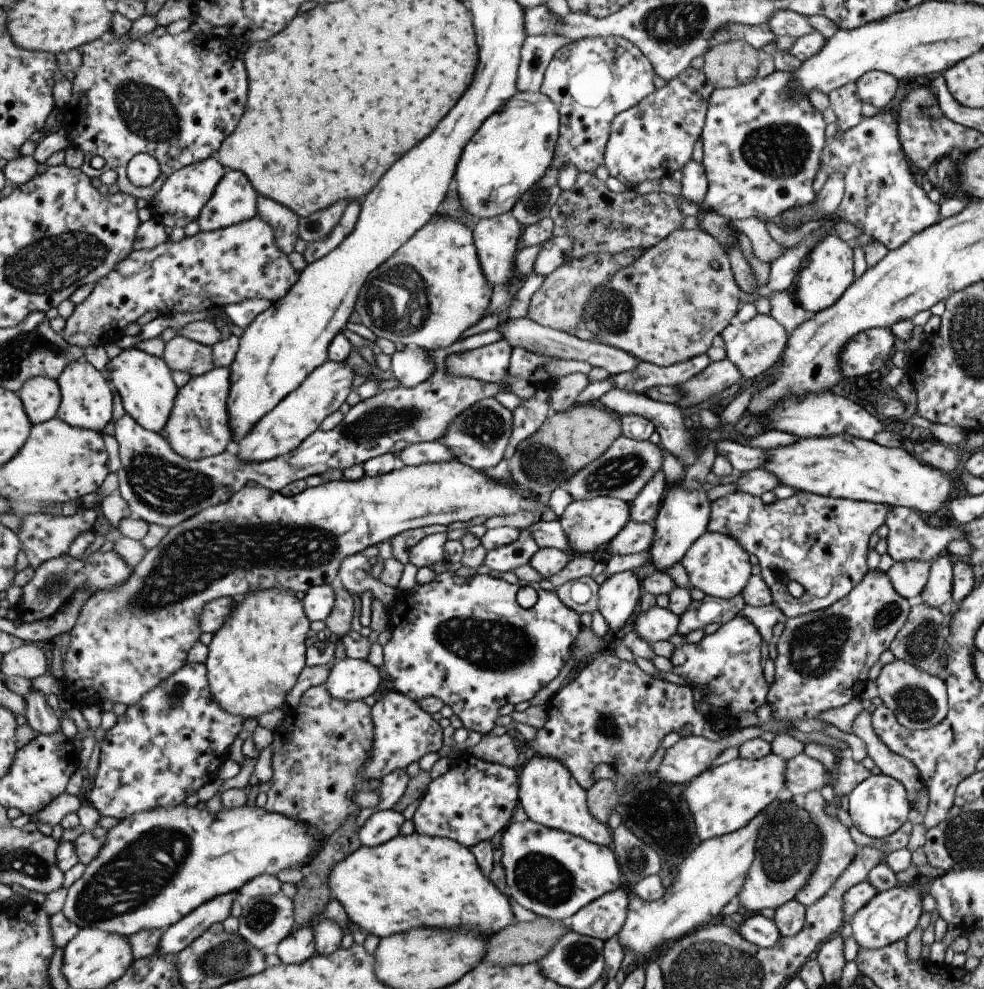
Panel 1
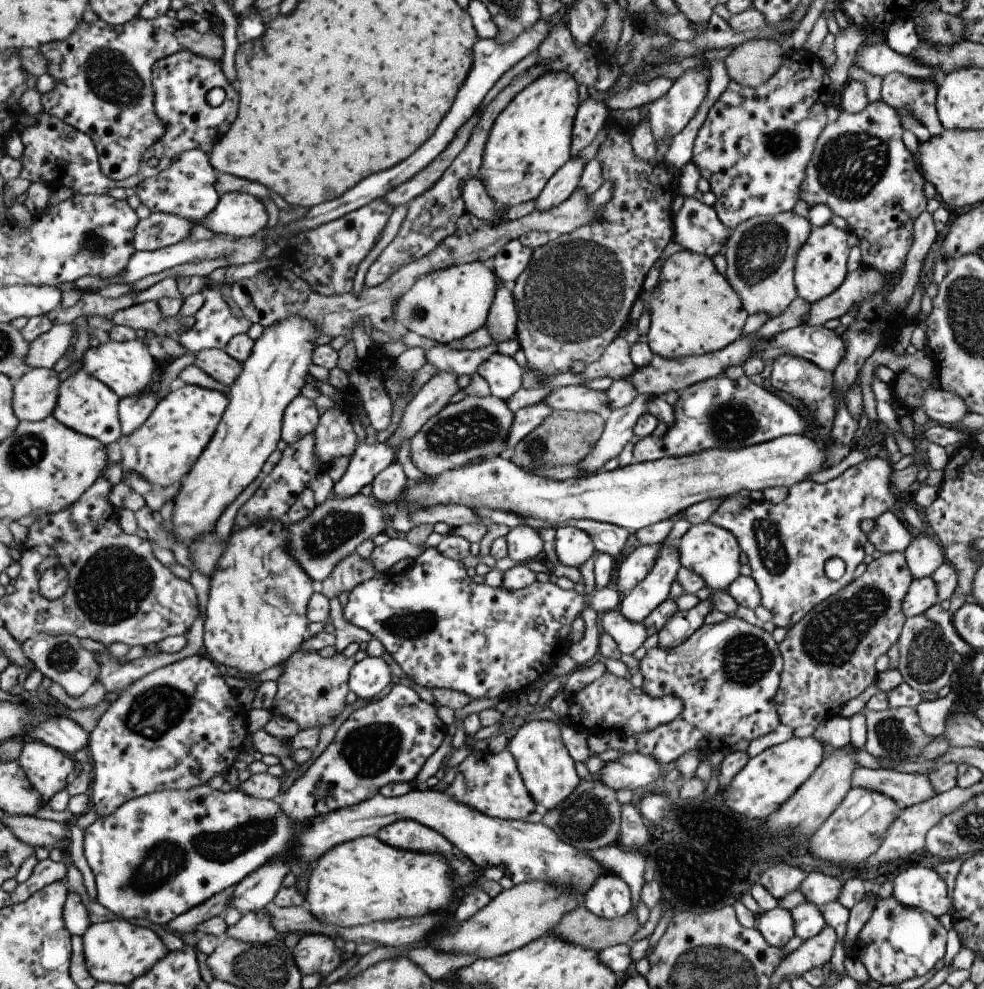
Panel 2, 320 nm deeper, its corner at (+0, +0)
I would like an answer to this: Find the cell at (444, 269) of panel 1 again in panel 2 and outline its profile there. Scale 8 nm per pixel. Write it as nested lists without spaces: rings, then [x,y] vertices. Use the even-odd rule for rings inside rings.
[[[477,261],[431,271],[417,278],[411,288],[399,297],[399,301],[394,306],[394,323],[401,324],[403,330],[413,331],[419,336],[431,338],[431,340],[445,345],[484,326],[488,308],[499,285],[488,264],[478,263]]]

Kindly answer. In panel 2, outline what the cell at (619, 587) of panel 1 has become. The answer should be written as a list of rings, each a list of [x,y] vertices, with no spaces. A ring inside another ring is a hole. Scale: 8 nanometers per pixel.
[[[661,543],[639,545],[623,558],[613,574],[613,581],[621,596],[629,592],[650,573],[661,545]]]

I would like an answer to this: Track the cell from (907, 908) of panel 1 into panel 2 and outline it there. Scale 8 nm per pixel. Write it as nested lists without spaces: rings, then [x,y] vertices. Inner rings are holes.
[[[918,865],[909,866],[893,878],[891,897],[900,905],[909,909],[919,909],[924,913],[932,914],[935,918],[947,913],[952,905],[950,891],[945,881],[933,869]]]

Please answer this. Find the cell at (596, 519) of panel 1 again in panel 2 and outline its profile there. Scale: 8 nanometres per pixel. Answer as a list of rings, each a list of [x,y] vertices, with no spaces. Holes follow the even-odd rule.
[[[567,525],[555,531],[553,550],[562,565],[578,568],[593,554],[594,546],[582,530]]]

